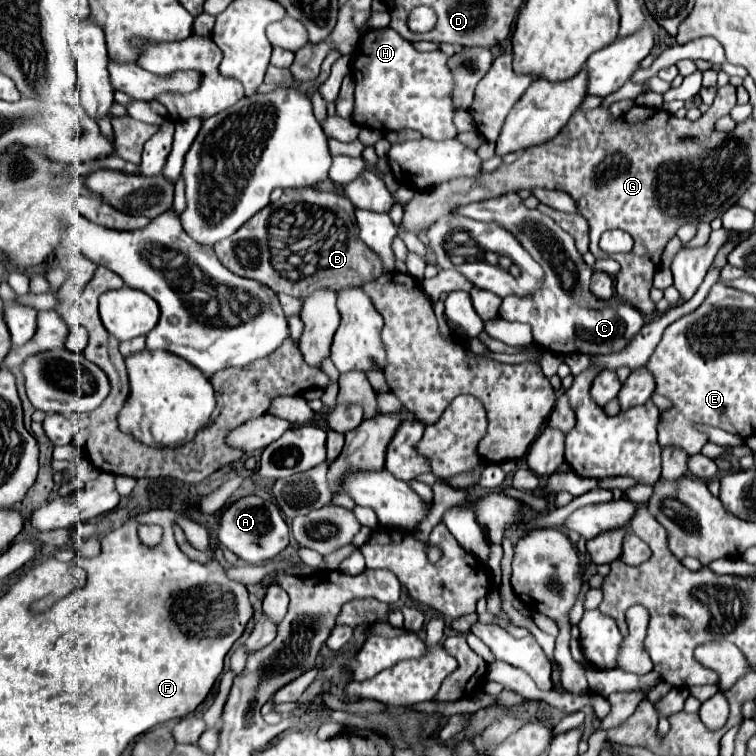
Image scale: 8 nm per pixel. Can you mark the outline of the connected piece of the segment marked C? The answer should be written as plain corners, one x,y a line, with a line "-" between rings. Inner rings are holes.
507,193
495,199
471,203
455,209
455,213
477,221
501,223
501,227
511,231
545,271
543,285
533,295
505,297
499,309
501,319
531,325
533,339
541,349
555,355
607,355
621,351
629,343
629,339
643,327
643,315
631,303
625,303
615,295
605,301
597,299
591,293
589,281
593,271
583,261
581,253
575,249
571,235
561,231
561,227
547,215
527,209
517,197
517,193

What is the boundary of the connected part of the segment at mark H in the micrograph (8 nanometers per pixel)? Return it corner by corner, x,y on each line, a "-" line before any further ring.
391,27
365,31
351,53
349,65
355,79
353,121
359,127
381,133
415,129
431,139
457,137
457,127
453,123
453,73
449,71
447,61
449,57
443,51
417,51

